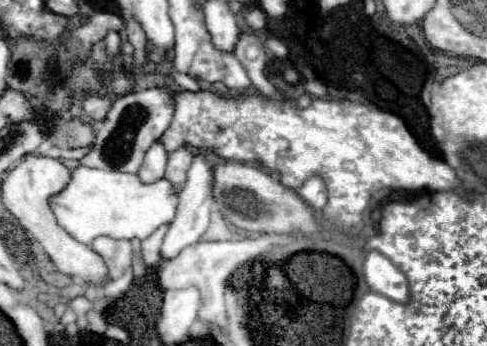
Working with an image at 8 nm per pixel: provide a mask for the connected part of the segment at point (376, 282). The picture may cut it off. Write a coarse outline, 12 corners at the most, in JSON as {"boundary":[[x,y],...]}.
{"boundary":[[371,251],[363,273],[371,291],[409,303],[407,277]]}

